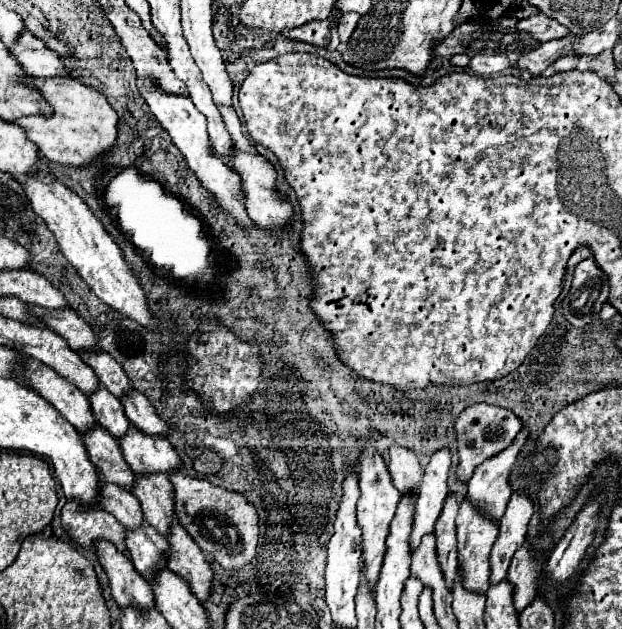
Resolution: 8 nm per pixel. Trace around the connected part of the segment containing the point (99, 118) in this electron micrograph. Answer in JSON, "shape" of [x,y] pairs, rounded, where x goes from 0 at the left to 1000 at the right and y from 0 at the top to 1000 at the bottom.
{"shape":[[[93,122],[93,126],[48,126],[48,135],[61,138],[74,161],[87,170],[84,186],[35,186],[26,196],[42,205],[48,224],[64,234],[64,243],[90,259],[129,269],[145,266],[161,250],[180,237],[190,224],[190,180],[177,170],[174,157],[132,135],[125,126]]]}

